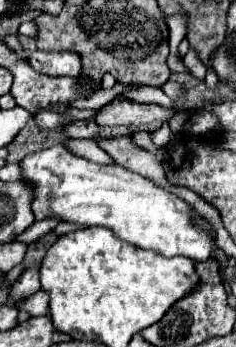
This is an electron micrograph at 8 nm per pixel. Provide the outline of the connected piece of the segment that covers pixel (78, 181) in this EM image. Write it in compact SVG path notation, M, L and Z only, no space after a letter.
M54 145L24 157L22 169L22 179L32 183L36 189L32 205L36 221L58 215L68 223L80 223L86 227L102 225L112 229L120 239L144 249L154 249L164 257L186 255L194 261L206 261L210 259L210 251L216 247L214 237L208 231L190 223L190 205L116 163L108 167L98 165L72 155L64 145Z

